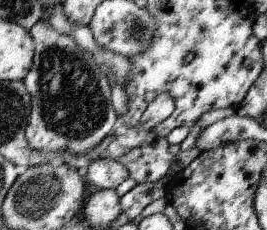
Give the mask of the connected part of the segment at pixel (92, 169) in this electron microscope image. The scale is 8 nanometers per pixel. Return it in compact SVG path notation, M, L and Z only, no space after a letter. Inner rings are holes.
M96 159L90 165L86 165L84 171L84 183L92 185L98 191L116 191L116 187L128 179L128 171L124 165L120 165L114 159Z

